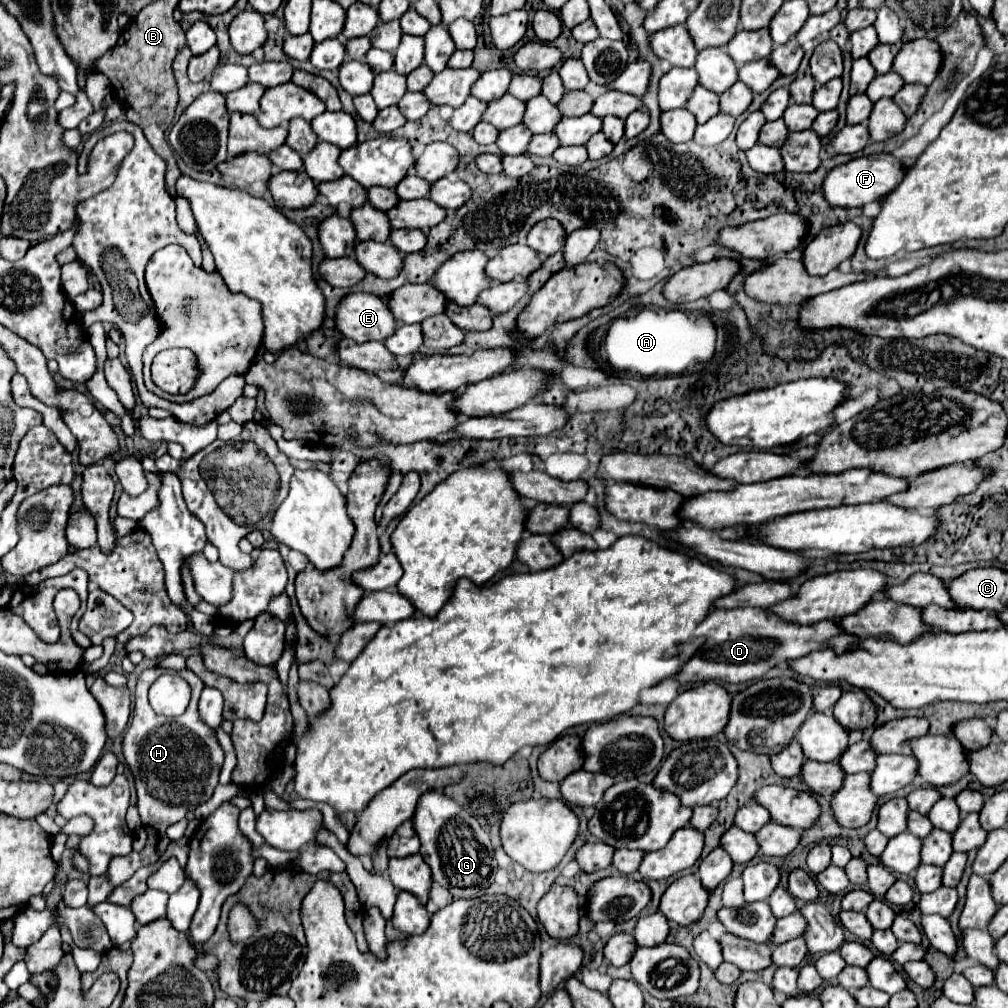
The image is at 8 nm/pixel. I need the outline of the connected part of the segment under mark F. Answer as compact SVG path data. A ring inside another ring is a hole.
M891 153L859 157L845 165L835 167L825 177L823 195L825 195L825 199L829 199L829 203L833 207L863 207L871 201L881 201L885 195L889 195L889 191L893 191L893 187L897 187L897 183L901 183L901 179L905 177L905 171L907 169L903 167L903 163L897 157L893 157Z

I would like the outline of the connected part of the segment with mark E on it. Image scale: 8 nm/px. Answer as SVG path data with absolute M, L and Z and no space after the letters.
M369 293L347 295L337 307L335 323L337 329L355 343L385 341L397 327L389 305L381 297Z

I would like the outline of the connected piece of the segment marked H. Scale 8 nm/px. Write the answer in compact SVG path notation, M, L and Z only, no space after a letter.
M153 667L139 675L135 689L135 713L123 739L123 753L131 773L135 775L137 809L141 821L165 823L165 827L169 827L171 823L181 821L187 811L195 811L201 801L211 799L219 781L223 751L217 743L215 731L207 727L199 717L197 701L205 685L191 670L181 671L181 675L191 685L191 703L181 717L163 717L151 709L147 691L151 683L166 672L167 669Z

